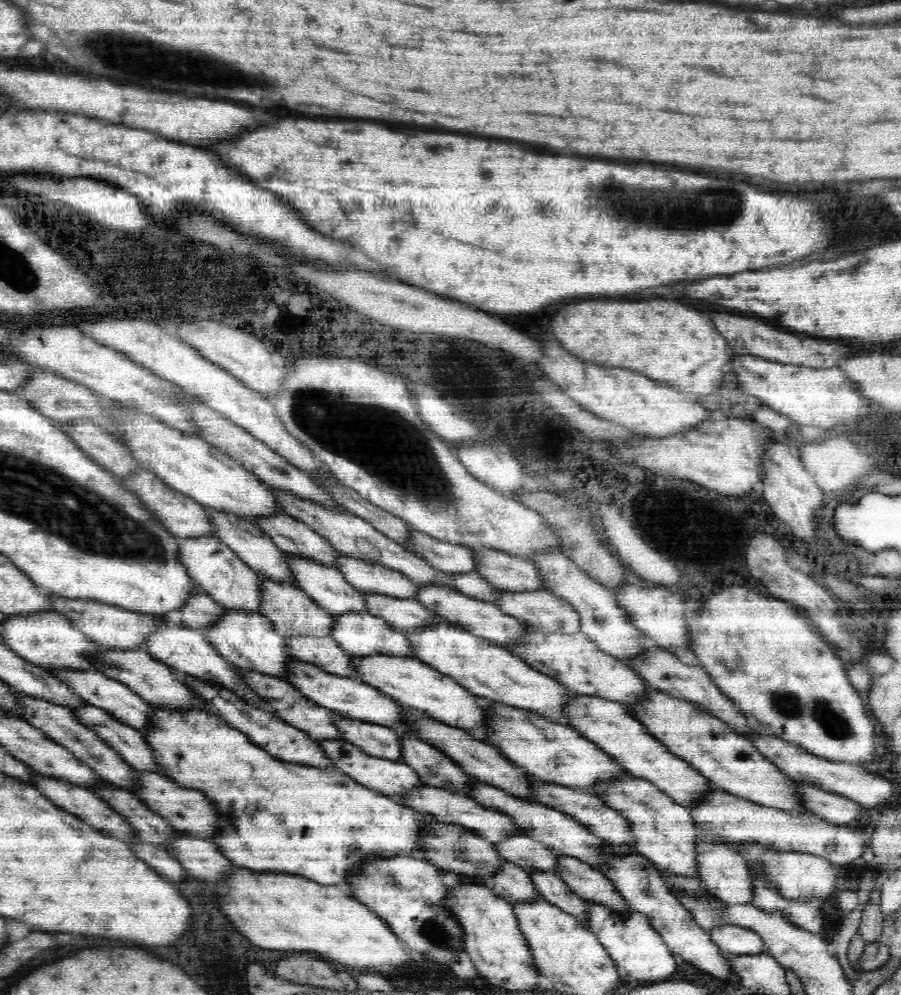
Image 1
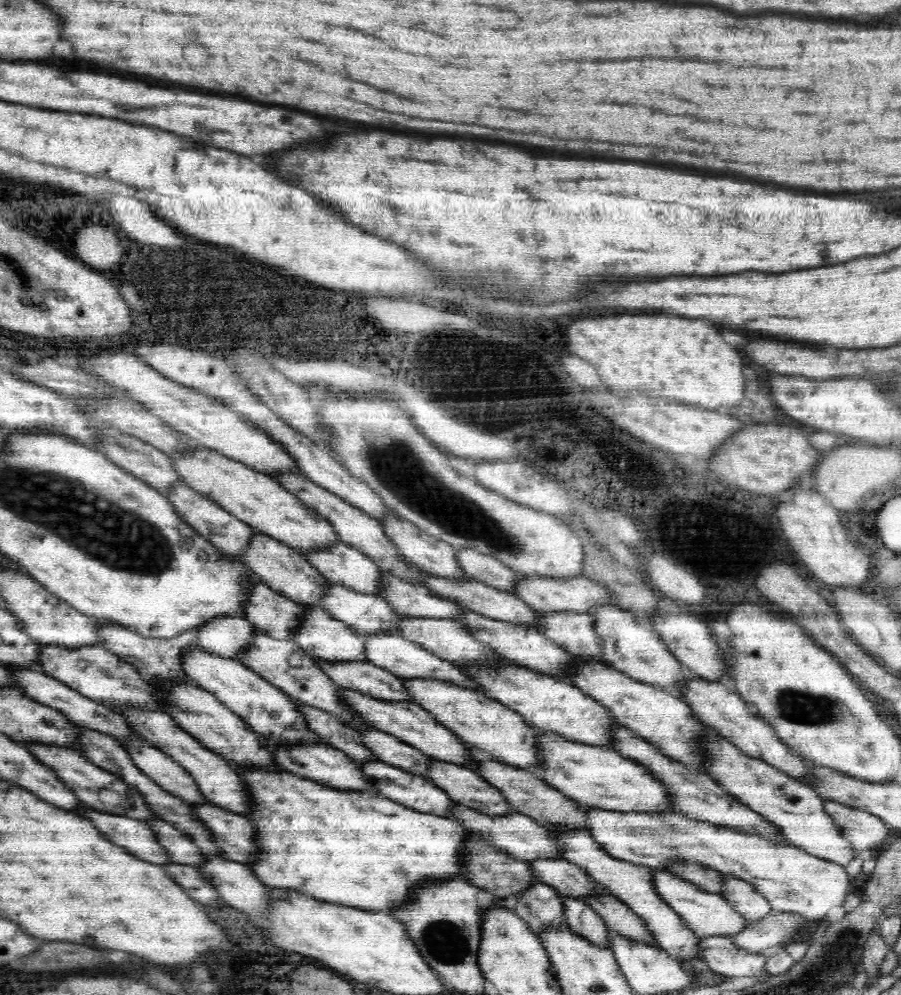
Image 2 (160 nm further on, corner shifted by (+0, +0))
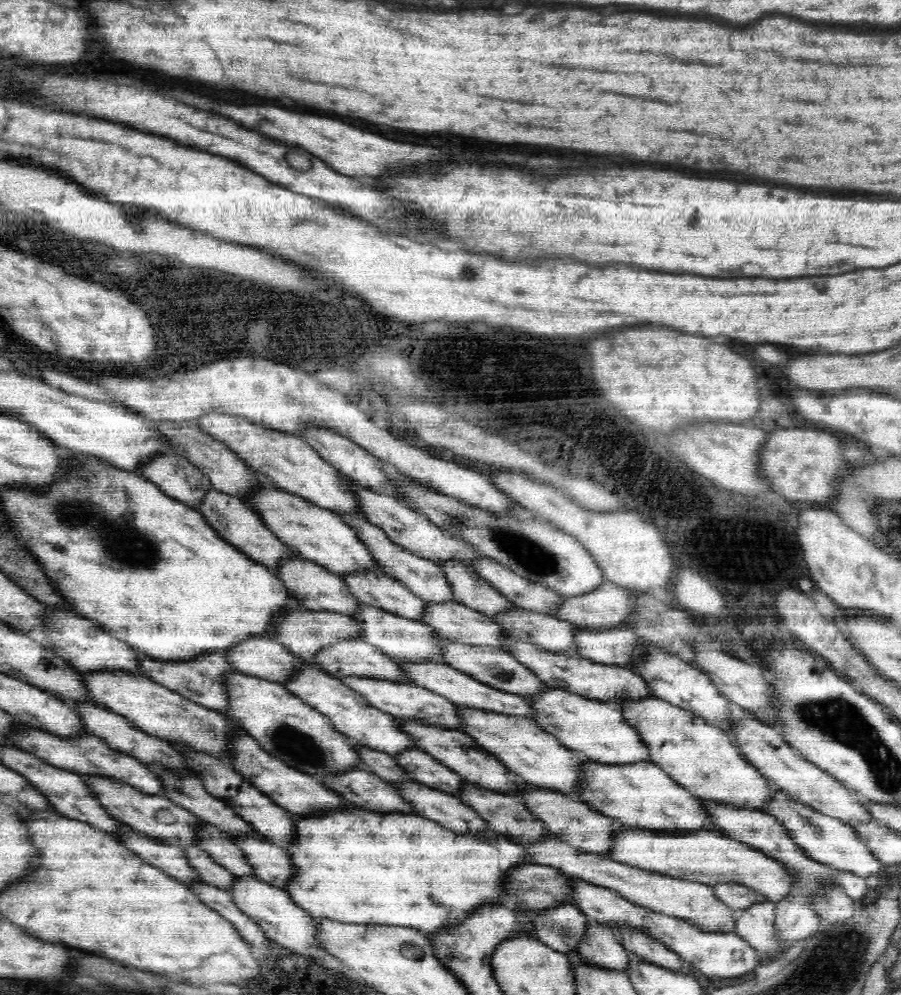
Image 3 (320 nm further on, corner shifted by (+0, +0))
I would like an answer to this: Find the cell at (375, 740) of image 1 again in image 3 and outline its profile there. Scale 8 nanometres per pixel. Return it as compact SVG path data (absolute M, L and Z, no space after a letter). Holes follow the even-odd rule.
M416 748L396 754L394 759L406 771L408 778L460 799L461 776L430 754Z

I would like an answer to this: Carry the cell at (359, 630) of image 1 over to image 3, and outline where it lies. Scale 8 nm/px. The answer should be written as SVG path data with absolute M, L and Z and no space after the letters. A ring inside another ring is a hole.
M431 660L426 662L399 662L398 665L402 667L404 675L413 682L413 684L420 685L427 688L436 694L445 696L450 702L457 706L465 706L466 708L475 708L476 710L485 710L486 712L496 712L498 714L509 714L510 716L523 716L534 720L536 713L532 709L532 705L526 701L526 698L511 692L504 692L492 688L465 672L456 670L448 664L434 663Z

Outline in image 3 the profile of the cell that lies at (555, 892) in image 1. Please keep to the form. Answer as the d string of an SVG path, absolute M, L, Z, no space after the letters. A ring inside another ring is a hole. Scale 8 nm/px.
M590 920L586 934L578 944L577 953L588 966L627 973L626 968L630 962L628 952L614 938L614 931L610 926Z

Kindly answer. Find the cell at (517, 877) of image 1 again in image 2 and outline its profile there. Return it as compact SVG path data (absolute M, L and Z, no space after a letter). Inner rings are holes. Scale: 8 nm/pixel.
M537 881L516 897L520 902L516 907L516 912L522 920L529 924L530 930L535 935L540 934L544 928L552 928L552 926L553 928L564 928L568 925L566 911L564 911L564 905L562 905L562 897L553 886Z

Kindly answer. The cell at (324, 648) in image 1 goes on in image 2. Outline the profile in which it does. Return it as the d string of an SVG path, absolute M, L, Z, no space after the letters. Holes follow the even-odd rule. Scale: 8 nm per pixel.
M316 662L341 688L357 690L386 702L413 703L402 679L370 662Z

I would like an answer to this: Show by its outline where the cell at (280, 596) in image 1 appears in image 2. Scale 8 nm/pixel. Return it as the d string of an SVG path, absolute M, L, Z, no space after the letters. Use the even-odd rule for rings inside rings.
M306 605L302 622L293 633L293 641L306 651L315 662L368 662L364 653L364 640L341 620L331 616L321 606Z

